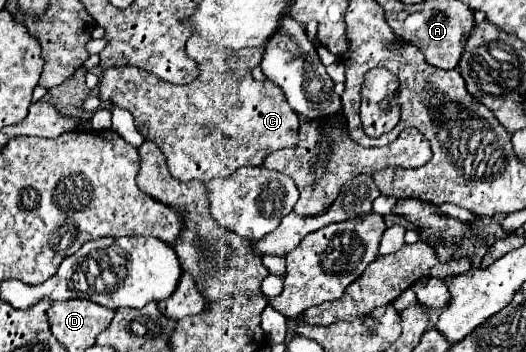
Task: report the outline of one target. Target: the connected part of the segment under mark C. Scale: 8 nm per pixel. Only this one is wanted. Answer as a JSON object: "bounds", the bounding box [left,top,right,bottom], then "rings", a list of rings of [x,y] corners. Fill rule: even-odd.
{"bounds":[99,35,299,181],"rings":[[[191,35],[189,57],[199,67],[199,77],[193,83],[173,85],[149,71],[143,71],[131,65],[109,67],[103,71],[103,77],[99,81],[99,97],[101,101],[111,101],[113,105],[119,105],[133,113],[135,127],[145,139],[157,143],[175,179],[181,179],[181,181],[189,181],[189,179],[207,181],[215,177],[223,179],[231,175],[237,167],[261,165],[263,159],[277,149],[293,149],[299,145],[299,115],[289,107],[283,91],[273,81],[259,83],[251,75],[251,71],[259,65],[261,53],[263,53],[261,47],[231,51],[223,45],[207,43],[205,39],[199,39],[199,35]],[[209,123],[217,127],[217,131],[211,135],[205,131]]]}

